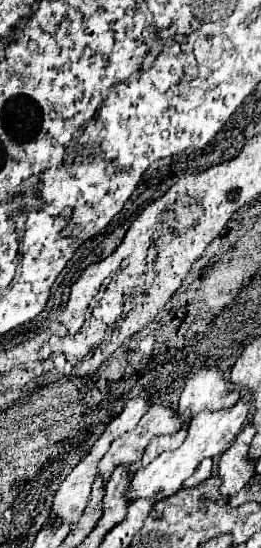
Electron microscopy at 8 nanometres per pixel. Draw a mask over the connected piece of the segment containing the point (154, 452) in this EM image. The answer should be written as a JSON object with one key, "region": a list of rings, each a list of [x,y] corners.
{"region":[[[183,428],[183,430],[175,432],[175,434],[169,434],[169,436],[159,436],[159,438],[155,438],[155,440],[145,448],[145,454],[143,454],[143,458],[141,458],[141,464],[145,466],[145,464],[149,464],[153,458],[157,458],[159,454],[163,454],[163,452],[167,452],[167,450],[179,448],[179,446],[183,444],[185,436],[187,436],[187,428]]]}

